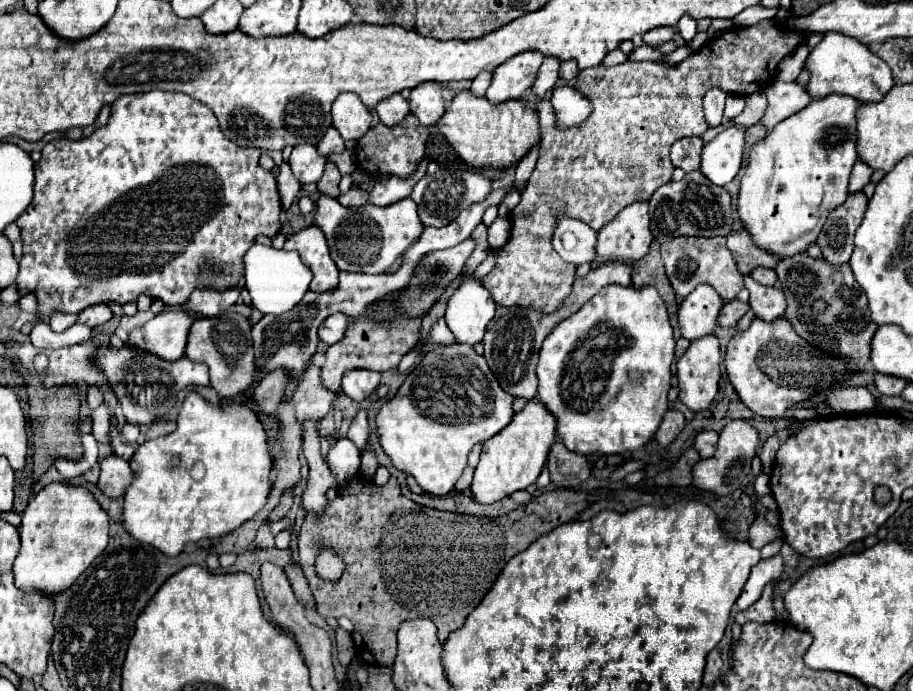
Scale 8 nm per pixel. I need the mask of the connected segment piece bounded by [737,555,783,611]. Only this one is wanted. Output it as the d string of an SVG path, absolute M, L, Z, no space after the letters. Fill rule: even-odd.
M775 555L771 559L761 559L753 569L751 569L751 575L737 599L737 607L743 611L747 607L751 607L759 597L761 597L761 591L765 587L767 581L777 581L783 573L783 557L781 555Z

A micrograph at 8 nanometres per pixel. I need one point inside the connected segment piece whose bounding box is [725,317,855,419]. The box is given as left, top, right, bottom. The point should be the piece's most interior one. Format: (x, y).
(764, 364)

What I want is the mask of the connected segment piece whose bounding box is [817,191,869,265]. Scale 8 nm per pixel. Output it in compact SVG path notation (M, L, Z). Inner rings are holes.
M863 191L849 193L849 199L827 215L823 231L817 237L817 245L823 251L823 259L831 265L843 265L849 261L853 253L853 235L863 221L867 201L869 199Z

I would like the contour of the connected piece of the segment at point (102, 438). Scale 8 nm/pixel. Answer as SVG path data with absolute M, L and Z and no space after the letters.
M101 405L95 413L93 413L93 437L101 443L101 445L105 445L105 447L109 447L111 443L109 443L109 419L111 419L111 415L109 415L109 409L105 407L105 405Z

